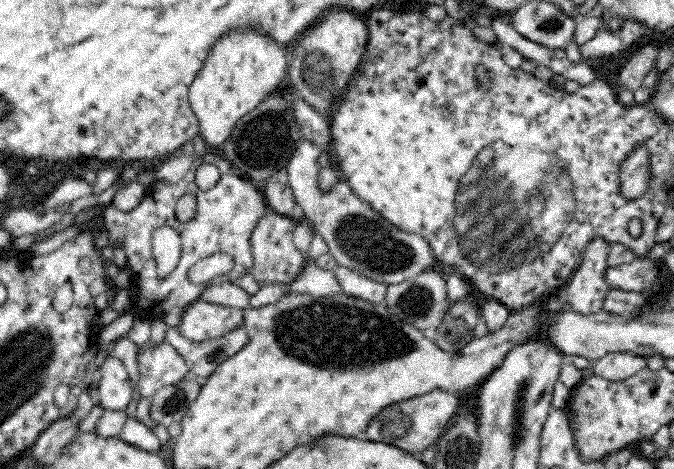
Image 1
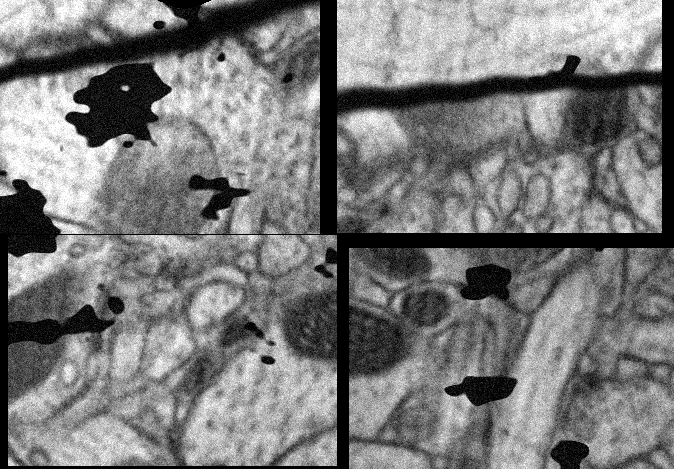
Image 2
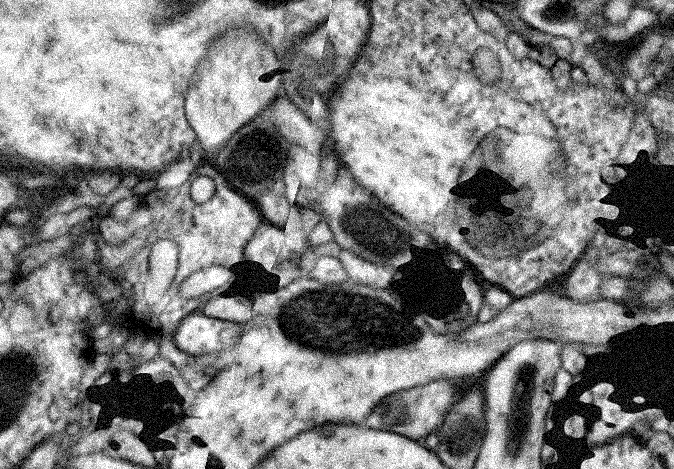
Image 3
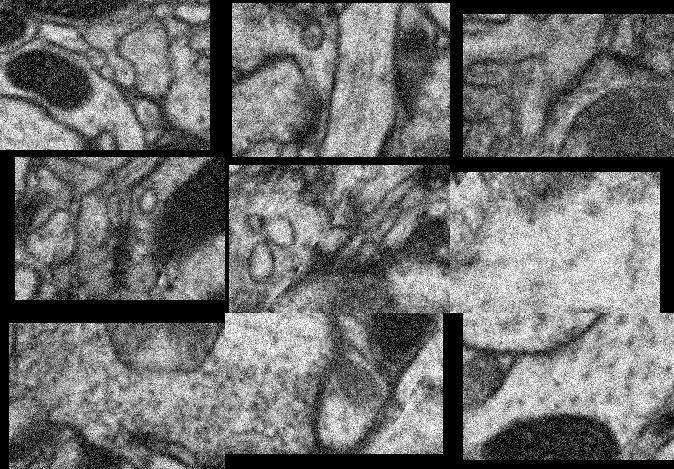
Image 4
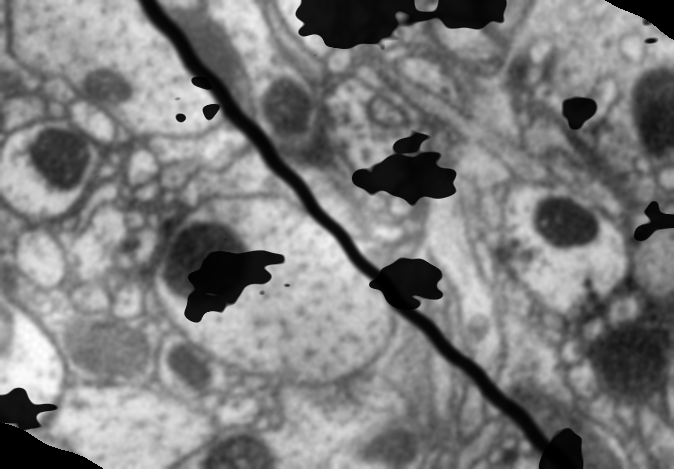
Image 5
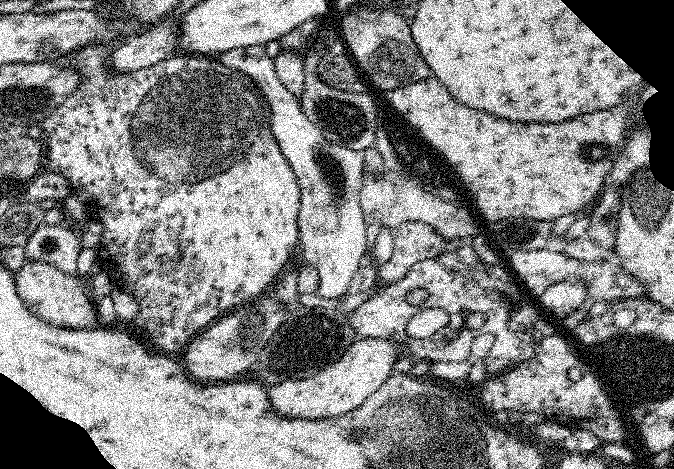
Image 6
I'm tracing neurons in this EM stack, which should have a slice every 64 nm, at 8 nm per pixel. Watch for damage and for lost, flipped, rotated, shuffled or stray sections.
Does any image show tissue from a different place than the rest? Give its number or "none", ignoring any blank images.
5

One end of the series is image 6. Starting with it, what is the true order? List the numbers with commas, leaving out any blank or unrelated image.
6, 2, 4, 1, 3

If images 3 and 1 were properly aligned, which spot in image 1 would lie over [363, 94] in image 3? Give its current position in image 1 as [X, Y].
[359, 107]

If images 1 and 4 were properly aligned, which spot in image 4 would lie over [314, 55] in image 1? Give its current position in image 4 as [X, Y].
[367, 408]

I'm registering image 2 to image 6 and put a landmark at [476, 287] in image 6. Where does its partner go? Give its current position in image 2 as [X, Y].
[209, 255]

